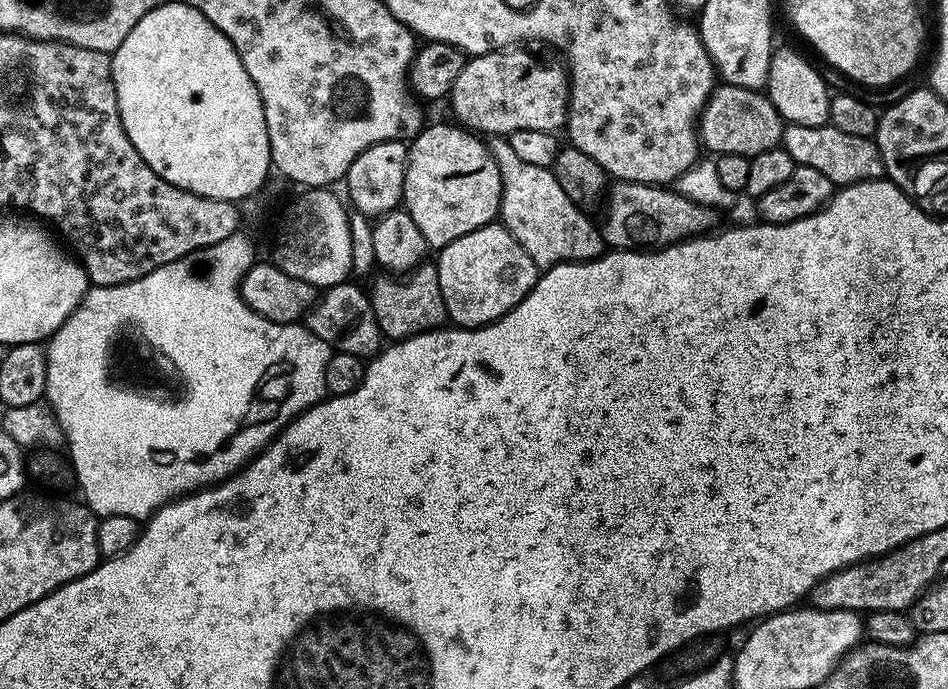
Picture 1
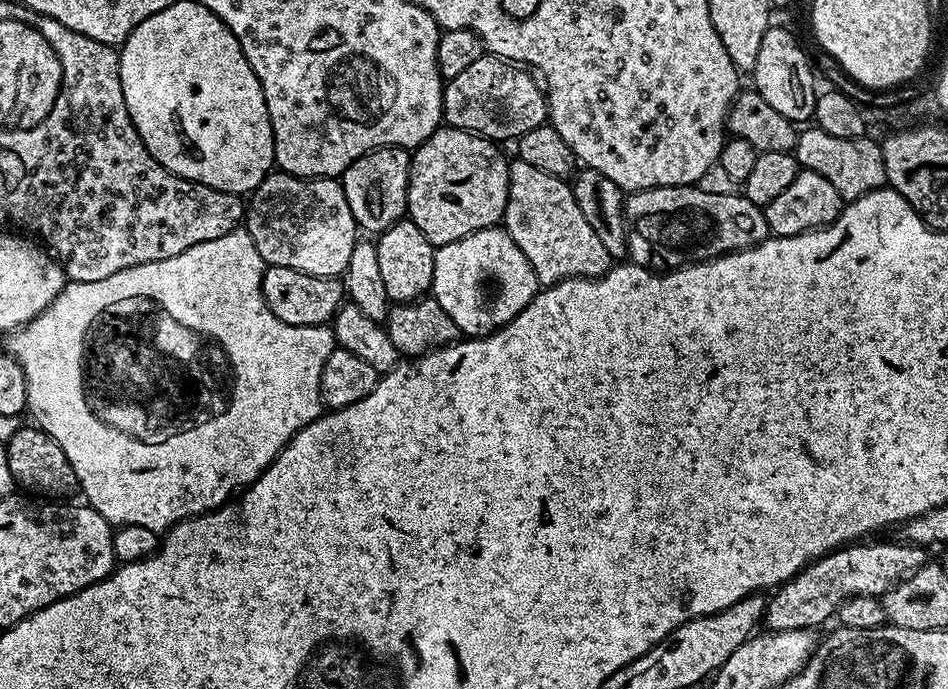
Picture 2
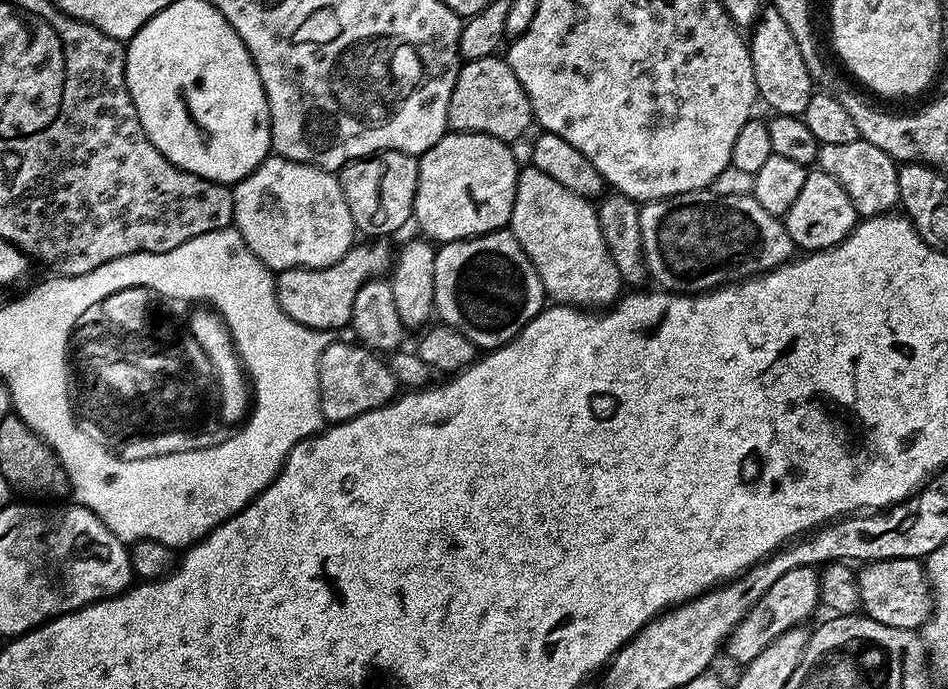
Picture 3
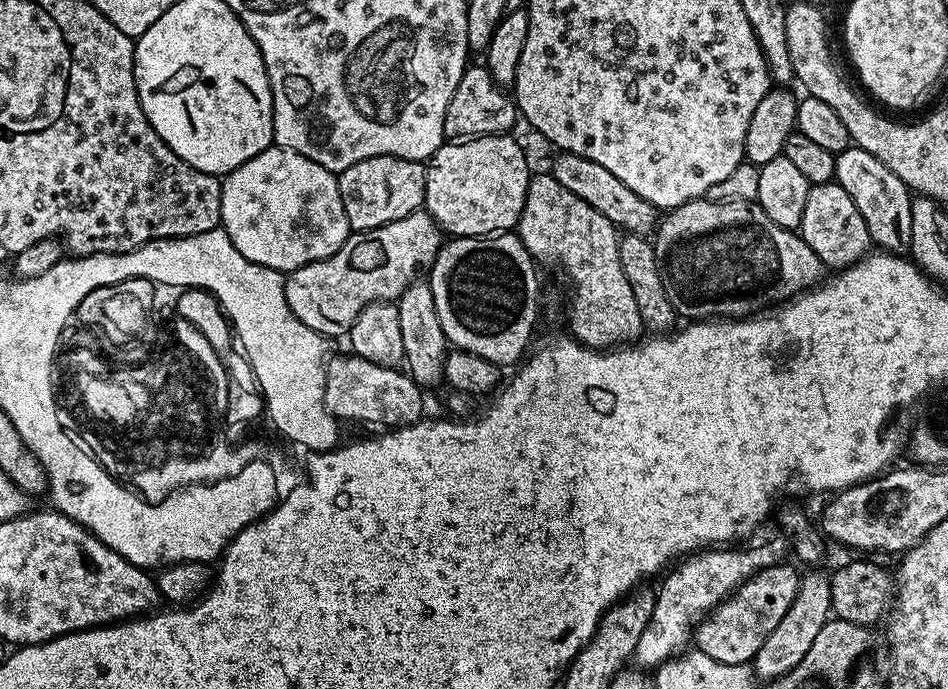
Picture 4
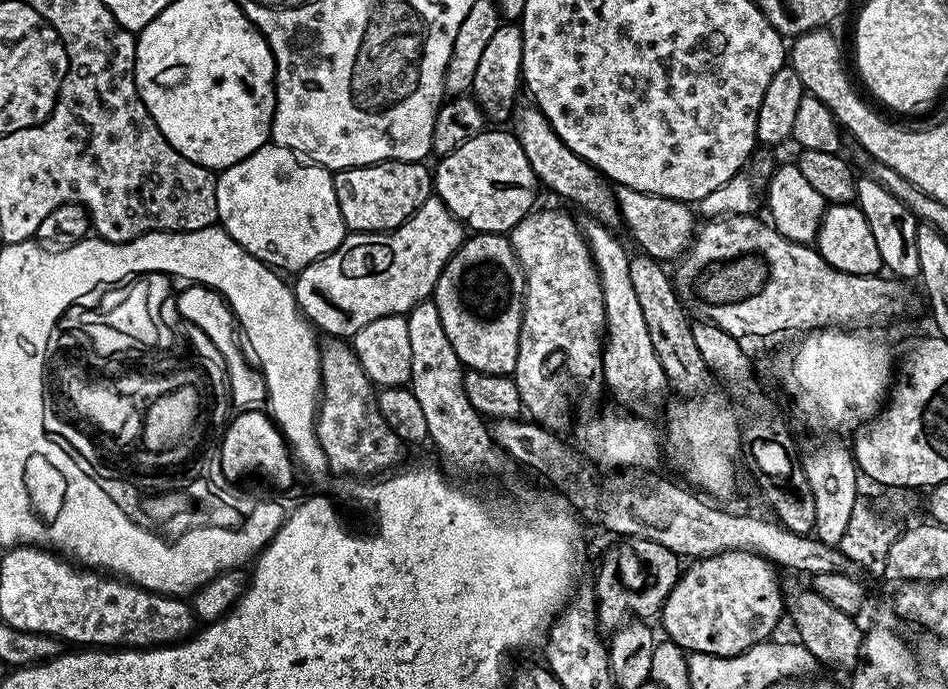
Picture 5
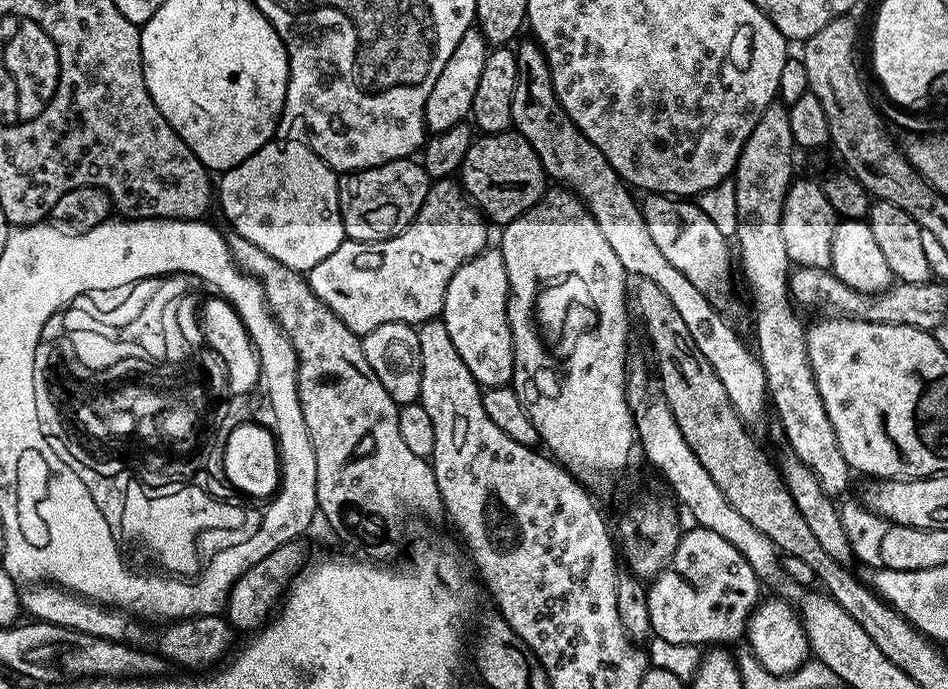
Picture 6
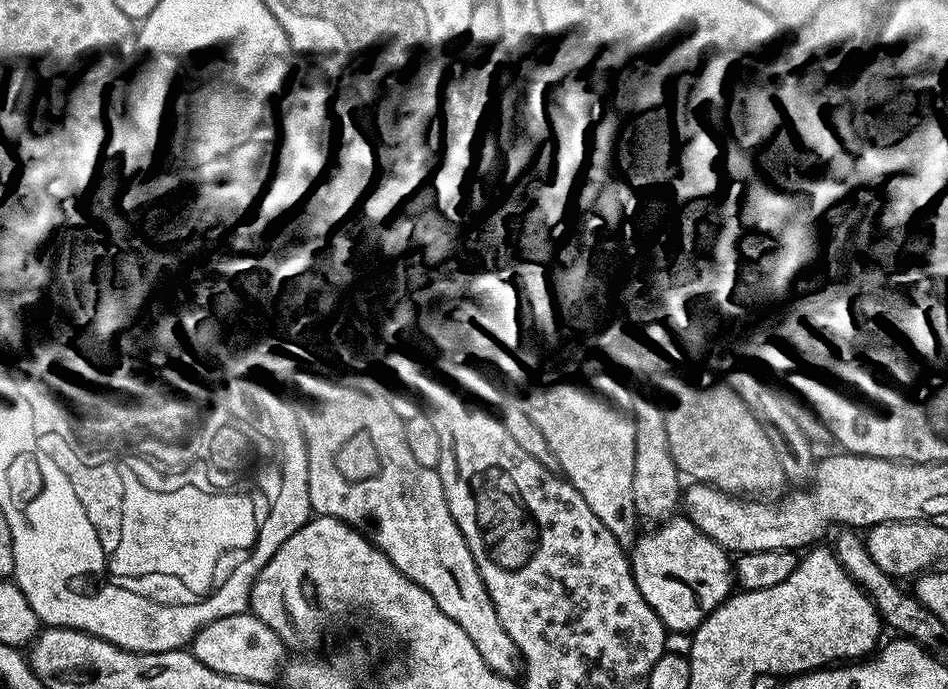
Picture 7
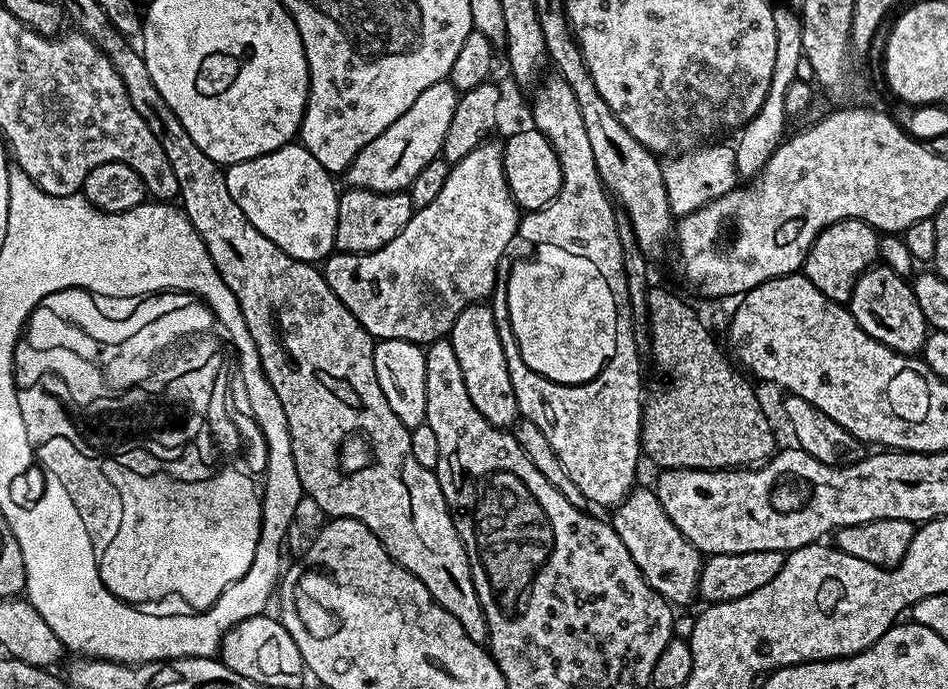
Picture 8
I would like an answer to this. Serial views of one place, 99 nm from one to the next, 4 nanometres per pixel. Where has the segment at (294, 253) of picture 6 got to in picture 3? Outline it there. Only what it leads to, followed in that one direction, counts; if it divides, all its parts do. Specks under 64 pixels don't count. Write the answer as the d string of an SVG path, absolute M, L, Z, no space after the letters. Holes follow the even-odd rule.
M270 154L250 175L235 184L232 197L232 224L242 234L246 246L250 246L260 263L273 270L328 268L353 248L358 236L340 181L326 168L315 168L312 164L294 162L285 156Z

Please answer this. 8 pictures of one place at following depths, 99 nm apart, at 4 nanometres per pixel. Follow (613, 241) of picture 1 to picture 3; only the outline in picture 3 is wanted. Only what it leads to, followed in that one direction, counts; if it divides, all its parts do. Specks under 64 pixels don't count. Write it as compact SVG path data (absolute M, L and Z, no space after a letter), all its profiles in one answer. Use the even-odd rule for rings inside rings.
M708 190L668 196L665 200L649 200L640 208L642 250L649 277L657 280L666 292L695 294L722 288L769 272L779 264L787 264L794 256L794 245L781 217L762 210L754 197L718 196Z

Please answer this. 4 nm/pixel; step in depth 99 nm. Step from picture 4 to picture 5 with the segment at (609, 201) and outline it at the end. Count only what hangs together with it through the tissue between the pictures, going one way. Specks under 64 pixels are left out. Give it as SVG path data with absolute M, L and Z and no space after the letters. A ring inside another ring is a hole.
M617 187L614 195L616 206L620 209L620 220L636 239L636 244L640 247L637 249L643 255L652 256L661 262L672 262L691 244L698 227L698 216L693 209L693 213L688 209L691 207L685 201L622 187Z

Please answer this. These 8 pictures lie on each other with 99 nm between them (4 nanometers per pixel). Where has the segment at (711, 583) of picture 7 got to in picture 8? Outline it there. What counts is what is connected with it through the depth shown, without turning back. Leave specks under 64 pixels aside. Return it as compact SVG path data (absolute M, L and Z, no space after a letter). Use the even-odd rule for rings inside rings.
M633 487L623 502L611 509L610 523L618 538L622 538L622 546L630 550L630 558L634 558L647 584L669 604L679 608L695 599L702 554L680 533L678 526L666 518L666 510L662 510L655 491L651 487L640 487Z

